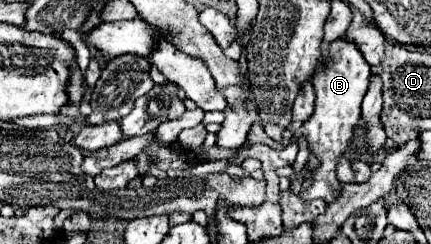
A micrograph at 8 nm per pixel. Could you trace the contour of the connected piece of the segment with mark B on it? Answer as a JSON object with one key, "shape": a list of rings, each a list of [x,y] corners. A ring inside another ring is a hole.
{"shape":[[[337,39],[337,41],[329,43],[327,55],[331,57],[329,63],[321,65],[311,81],[315,87],[315,93],[317,93],[315,113],[297,131],[299,135],[303,135],[307,139],[307,147],[319,159],[319,167],[311,169],[311,171],[303,169],[303,171],[295,173],[291,177],[289,189],[295,195],[301,195],[303,199],[323,199],[325,203],[331,203],[339,197],[339,193],[343,189],[343,183],[337,179],[337,163],[347,153],[349,143],[353,139],[353,131],[359,125],[361,101],[367,93],[367,81],[369,81],[371,73],[369,73],[367,61],[363,59],[363,55],[359,55],[359,49],[345,39]],[[305,175],[311,175],[311,185],[307,189],[303,189]]]}

